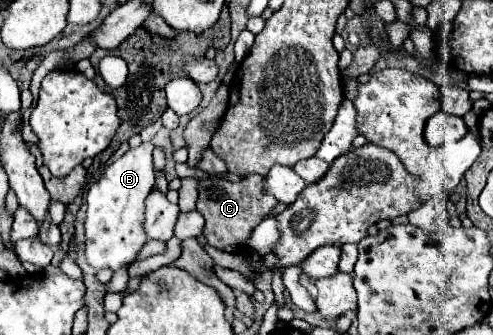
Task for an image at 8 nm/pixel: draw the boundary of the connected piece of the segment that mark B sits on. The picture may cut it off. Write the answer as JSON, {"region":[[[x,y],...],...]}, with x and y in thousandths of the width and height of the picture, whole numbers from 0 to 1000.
{"region":[[[288,427],[276,445],[260,445],[239,481],[231,481],[207,528],[187,546],[178,588],[174,588],[174,719],[170,719],[170,761],[187,803],[223,803],[243,809],[247,797],[264,791],[284,743],[296,731],[296,690],[292,690],[292,630],[296,630],[296,588],[312,558],[312,493],[308,493],[308,427]]]}

